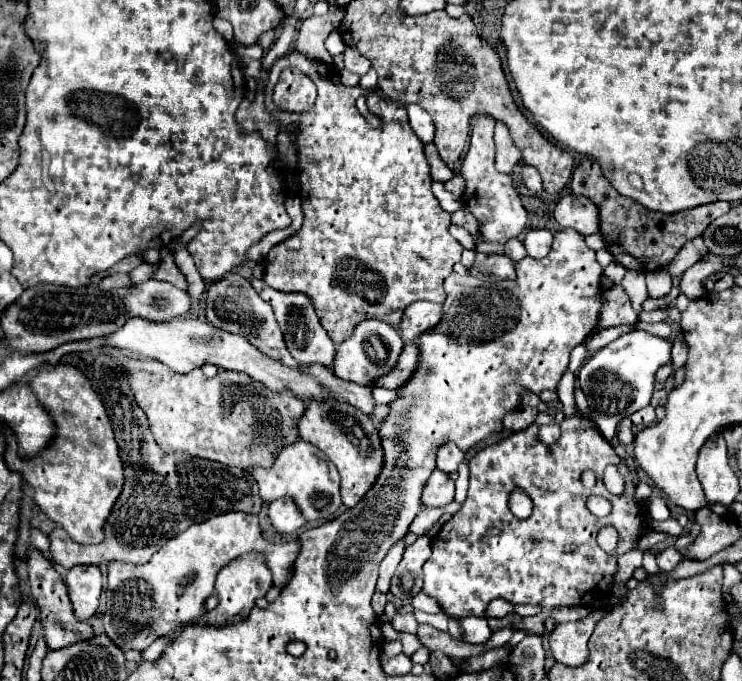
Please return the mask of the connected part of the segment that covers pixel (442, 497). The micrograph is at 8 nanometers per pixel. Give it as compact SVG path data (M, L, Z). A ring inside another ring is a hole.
M434 469L422 491L422 505L444 507L452 499L454 499L454 481L446 473L440 473L440 469Z

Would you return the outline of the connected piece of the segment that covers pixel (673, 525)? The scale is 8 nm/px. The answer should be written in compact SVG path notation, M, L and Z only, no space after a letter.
M670 517L663 522L652 522L652 529L658 532L668 533L673 537L679 537L683 531L683 528L679 525L678 521L673 517Z

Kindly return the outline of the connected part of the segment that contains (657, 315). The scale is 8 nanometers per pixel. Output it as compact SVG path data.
M656 309L656 311L640 311L638 319L646 323L655 323L665 320L667 309Z

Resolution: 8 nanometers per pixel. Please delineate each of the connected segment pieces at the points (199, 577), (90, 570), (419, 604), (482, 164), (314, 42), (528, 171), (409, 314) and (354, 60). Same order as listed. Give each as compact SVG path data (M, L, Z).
M226 513L204 523L192 525L172 537L146 565L108 563L108 591L104 631L122 651L146 649L152 641L170 635L178 625L192 623L206 613L206 599L214 593L218 571L242 553L260 551L268 557L274 585L282 589L292 573L300 551L296 539L286 543L268 543L258 525L258 517L250 513Z
M94 565L72 567L66 573L66 587L78 621L90 619L96 613L100 601L100 591L102 591L100 569Z
M420 591L414 599L412 599L412 605L420 611L426 611L426 613L440 613L440 605L434 597L428 597L428 593Z
M480 115L472 129L470 149L462 161L460 175L468 181L464 189L464 203L474 213L480 223L480 235L484 241L507 243L508 239L517 238L524 231L524 223L528 219L526 209L520 203L518 191L512 183L512 177L494 169L494 119L488 115Z
M326 13L324 17L318 19L306 19L298 31L298 43L296 43L298 51L314 61L332 63L332 57L328 55L324 41L330 31L338 29L342 17L344 17L342 13Z
M524 165L522 167L522 181L532 191L534 197L540 197L542 195L542 191L544 191L542 189L542 177L540 177L540 173L532 165Z
M416 301L404 311L404 321L400 323L398 333L400 337L404 337L406 343L414 341L428 329L434 329L440 323L442 315L444 315L442 305L428 303L428 301Z
M348 47L348 49L344 51L344 67L350 69L350 71L356 71L356 73L360 73L360 75L364 75L364 73L368 73L370 63L368 63L356 49Z

